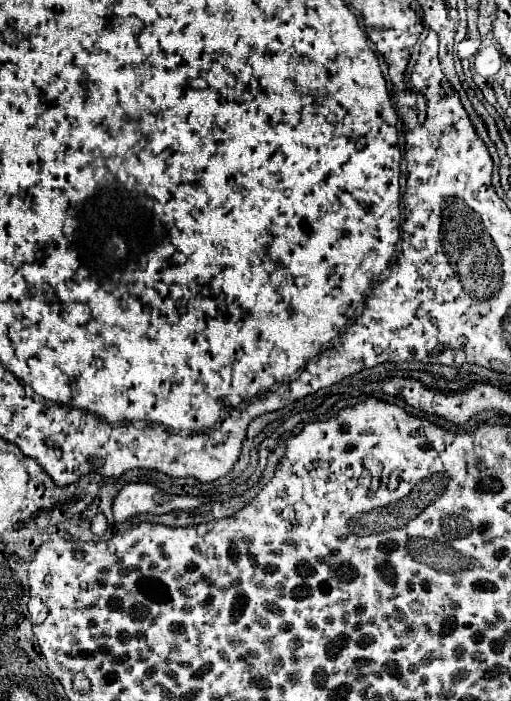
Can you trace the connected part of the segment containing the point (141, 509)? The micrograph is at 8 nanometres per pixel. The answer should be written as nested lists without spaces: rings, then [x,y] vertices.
[[[127,484],[113,502],[113,516],[117,524],[141,514],[155,514],[161,516],[173,510],[189,510],[195,508],[199,502],[189,502],[179,496],[165,494],[151,484]]]

